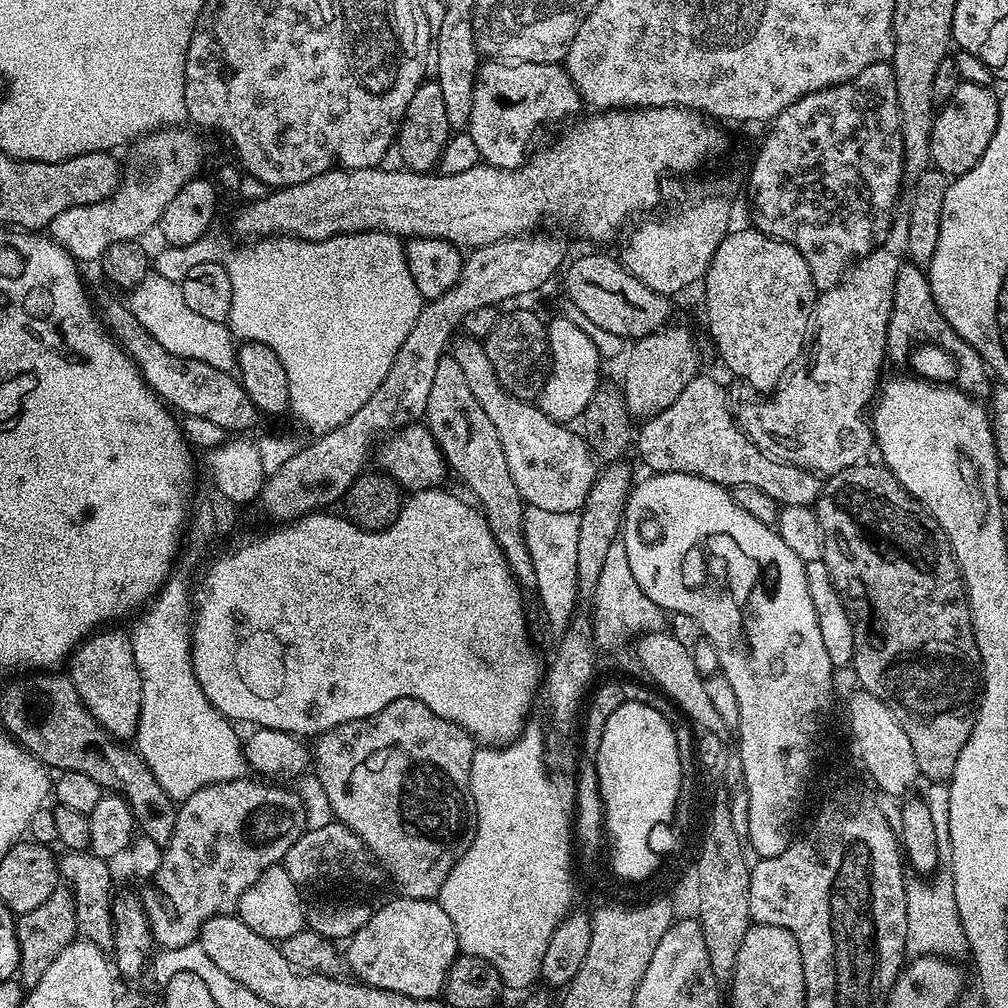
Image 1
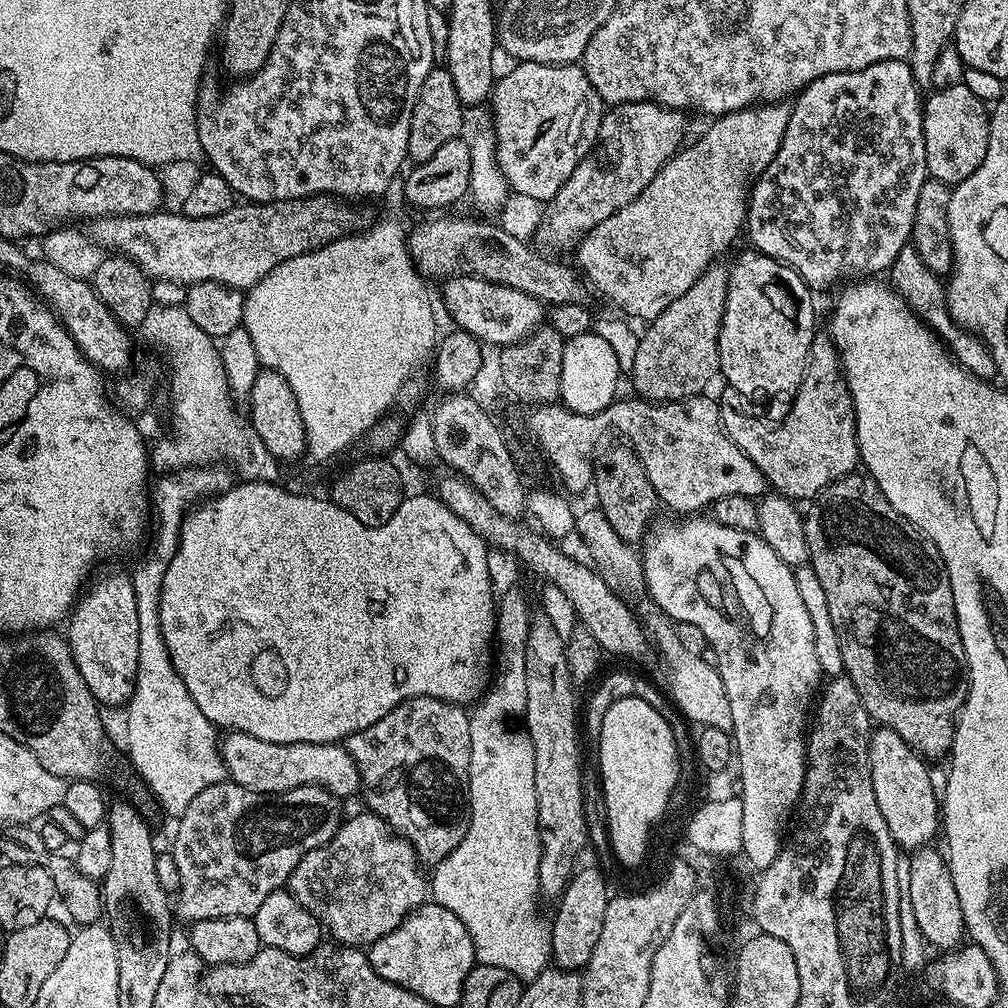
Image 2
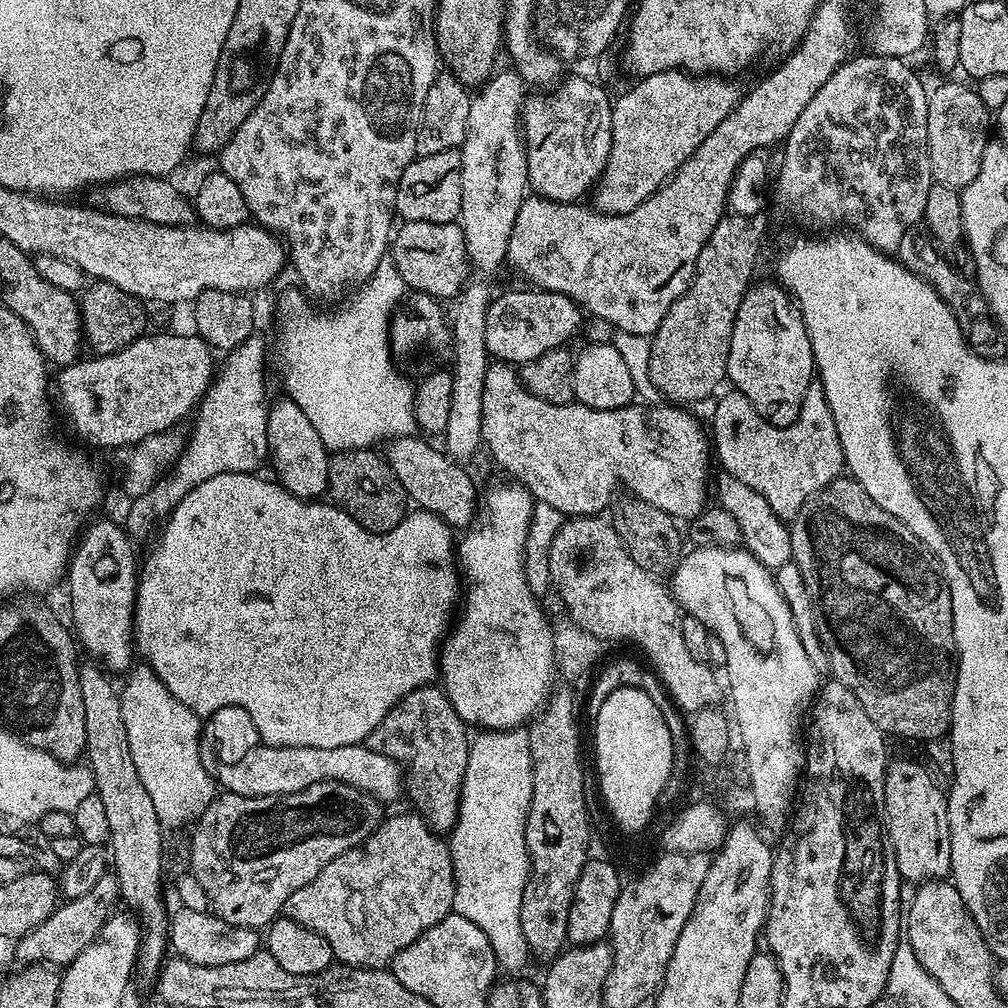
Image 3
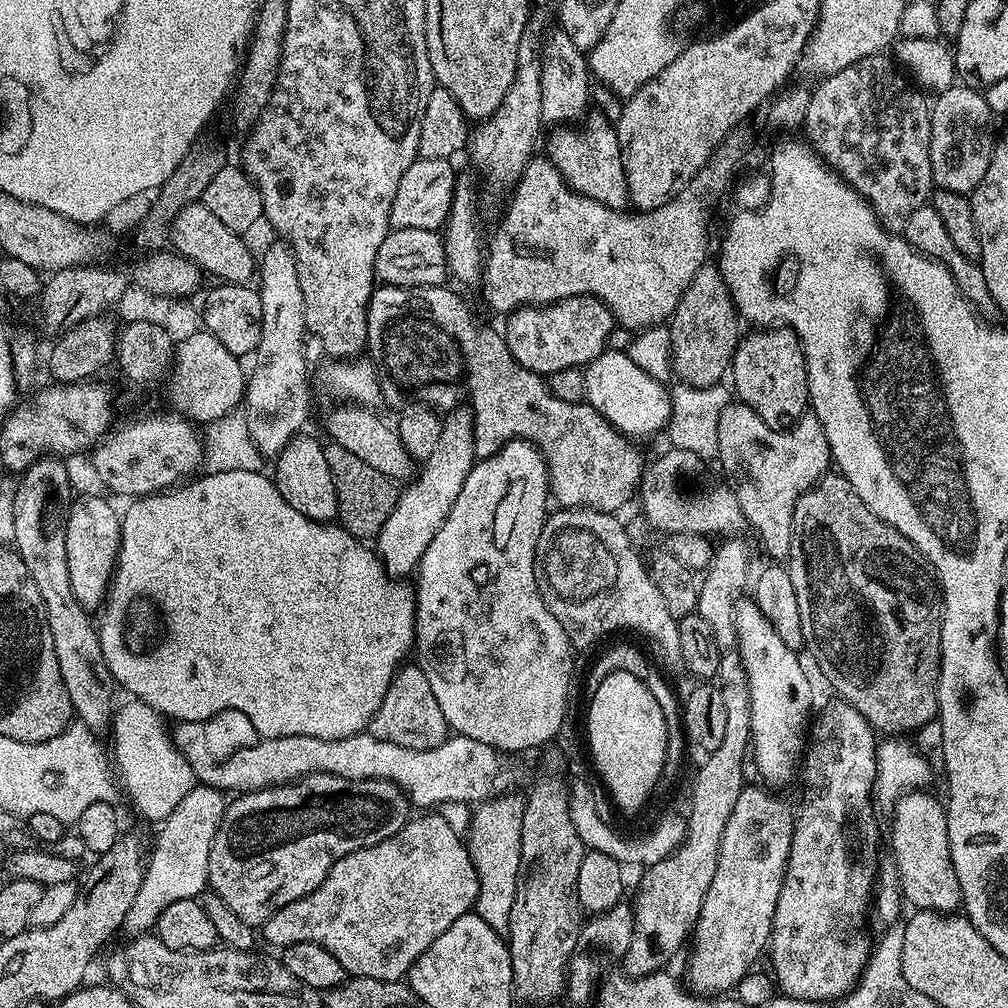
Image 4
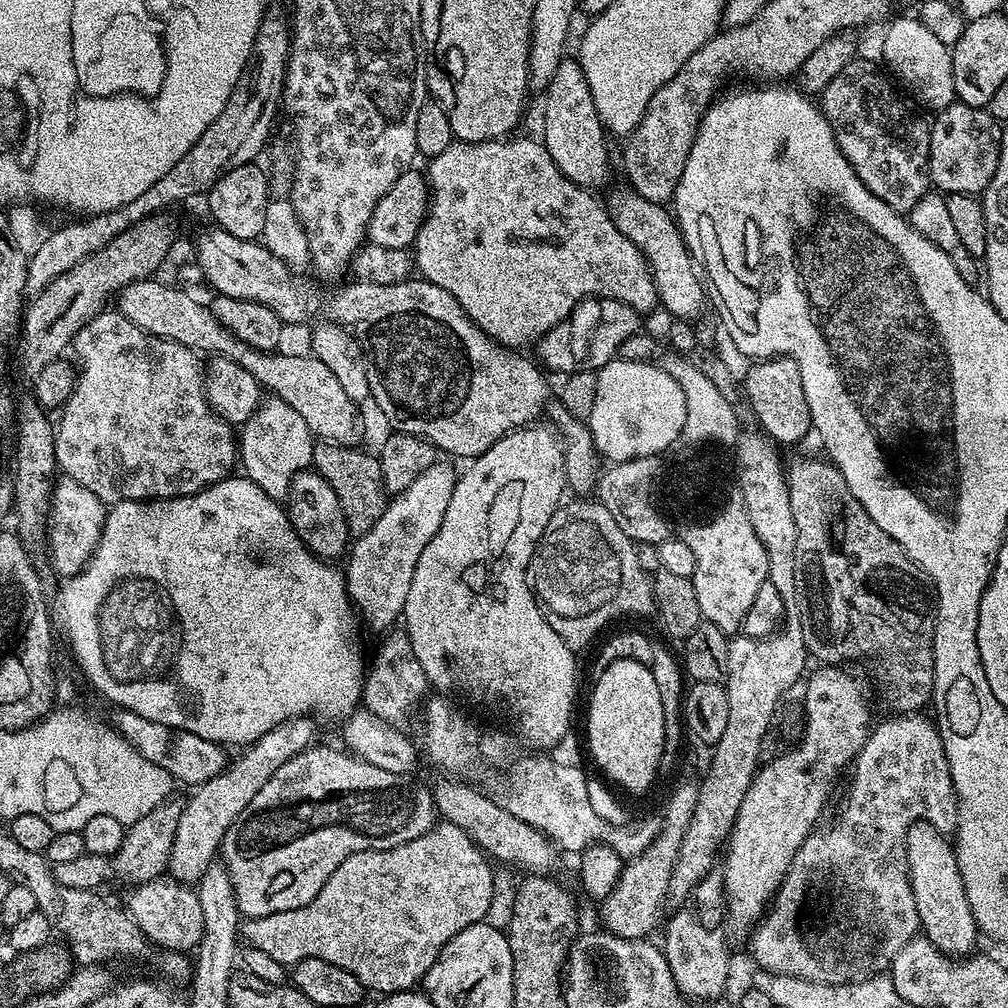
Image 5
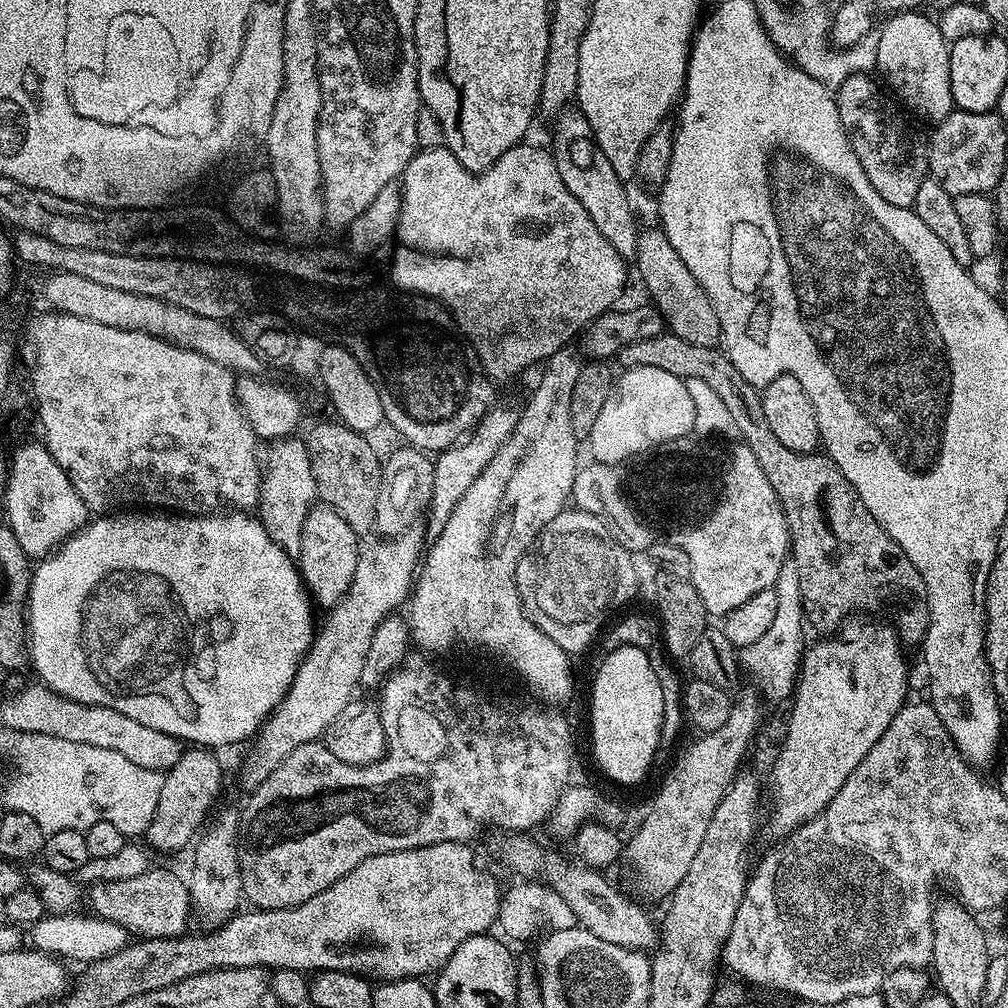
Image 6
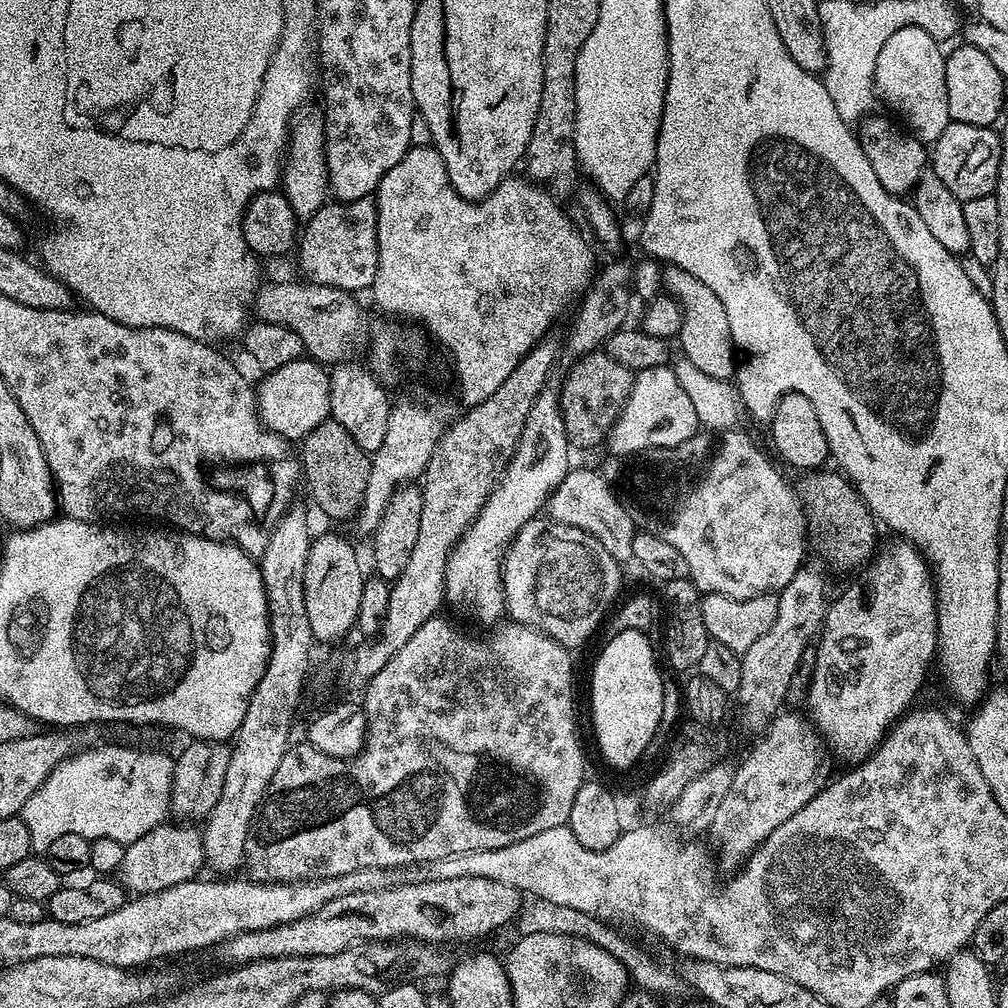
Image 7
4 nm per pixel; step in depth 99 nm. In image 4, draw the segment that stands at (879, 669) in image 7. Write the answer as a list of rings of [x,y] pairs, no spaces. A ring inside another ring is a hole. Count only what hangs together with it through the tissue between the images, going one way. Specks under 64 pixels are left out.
[[[746,786],[738,794],[738,802],[734,802],[734,811],[722,834],[718,870],[714,870],[714,882],[706,890],[690,940],[692,953],[688,956],[686,984],[697,994],[715,997],[731,993],[736,983],[757,967],[756,959],[763,952],[765,955],[772,938],[774,910],[796,826],[793,809],[788,809],[787,802],[771,796],[767,787],[759,787]]]

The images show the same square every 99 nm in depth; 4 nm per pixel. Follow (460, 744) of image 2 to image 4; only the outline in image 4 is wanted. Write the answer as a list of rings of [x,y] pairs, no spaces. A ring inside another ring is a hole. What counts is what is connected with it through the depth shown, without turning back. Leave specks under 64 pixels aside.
[[[408,662],[396,669],[396,675],[393,676],[378,710],[372,715],[366,731],[374,738],[421,750],[437,748],[443,740],[448,739],[450,729],[438,707],[438,698],[434,698],[434,690],[430,690],[426,674],[422,674],[416,663]]]

